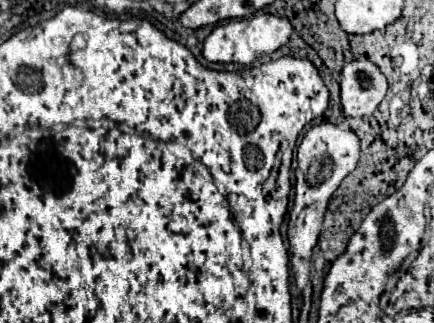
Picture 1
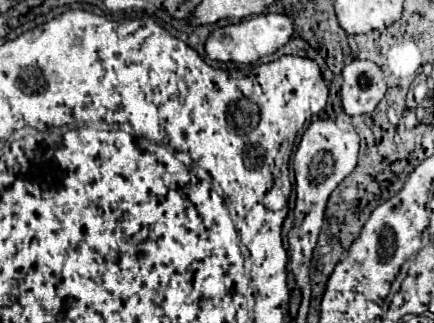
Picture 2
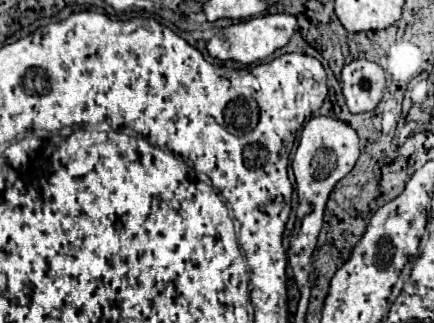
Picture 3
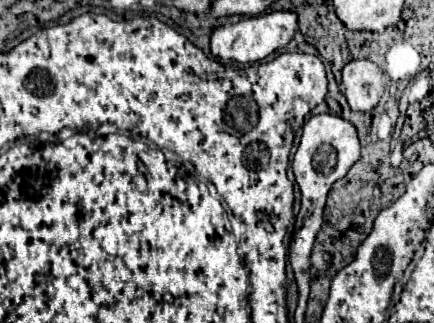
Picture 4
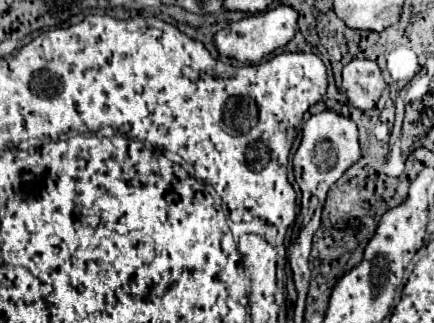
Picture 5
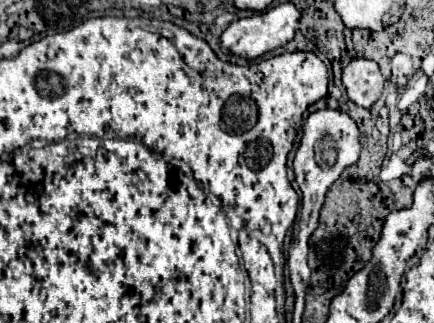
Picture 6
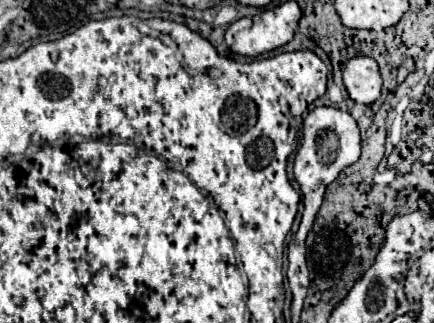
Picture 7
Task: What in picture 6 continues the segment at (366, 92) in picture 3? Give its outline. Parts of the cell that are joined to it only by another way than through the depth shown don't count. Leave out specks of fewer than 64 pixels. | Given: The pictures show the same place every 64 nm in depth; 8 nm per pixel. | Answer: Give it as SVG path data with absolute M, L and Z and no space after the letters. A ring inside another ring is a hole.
M354 58L342 70L342 82L346 86L348 98L362 108L372 108L384 90L384 78L374 60Z

